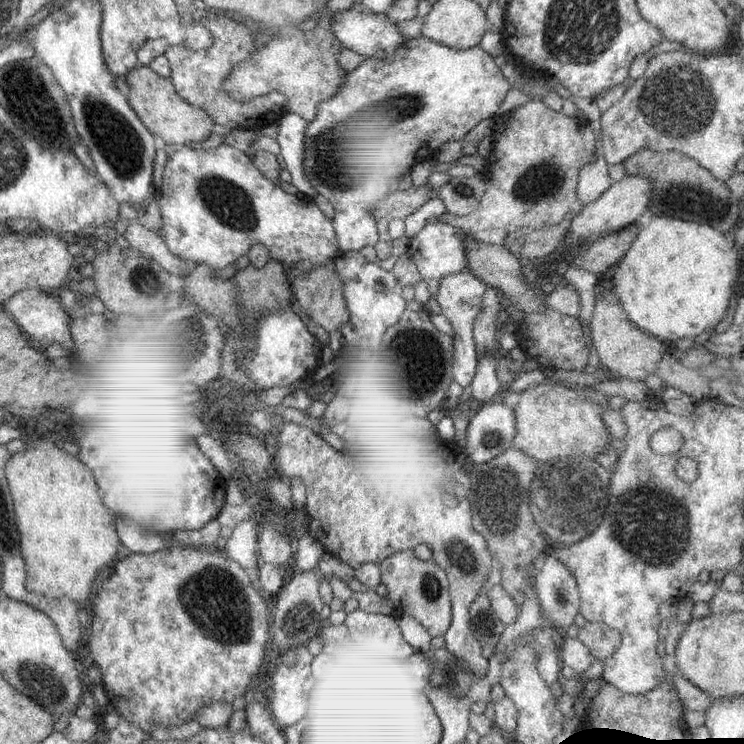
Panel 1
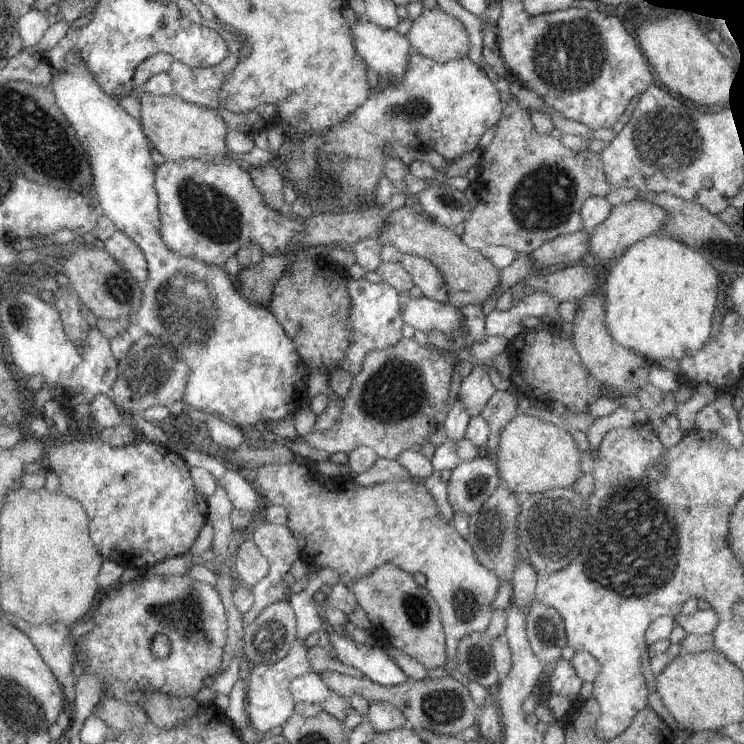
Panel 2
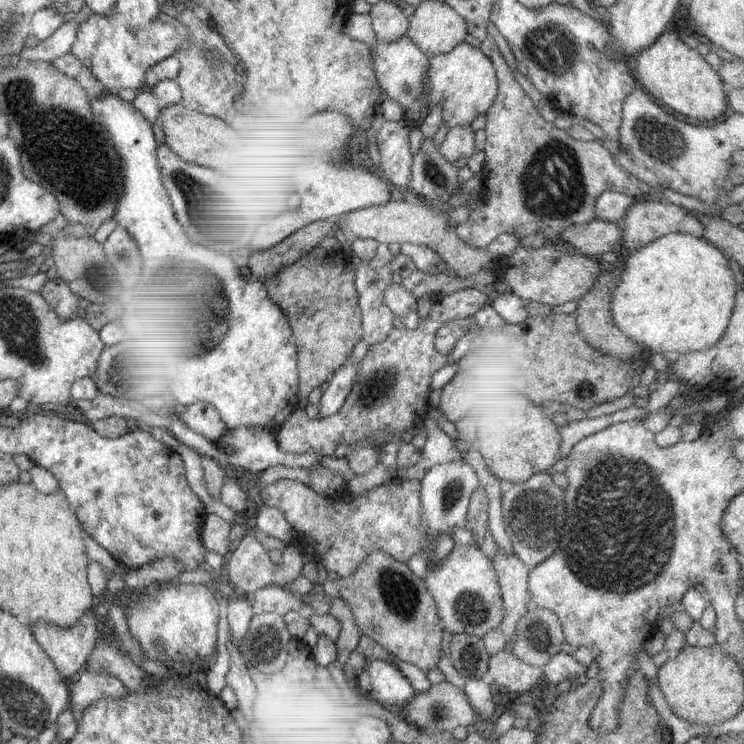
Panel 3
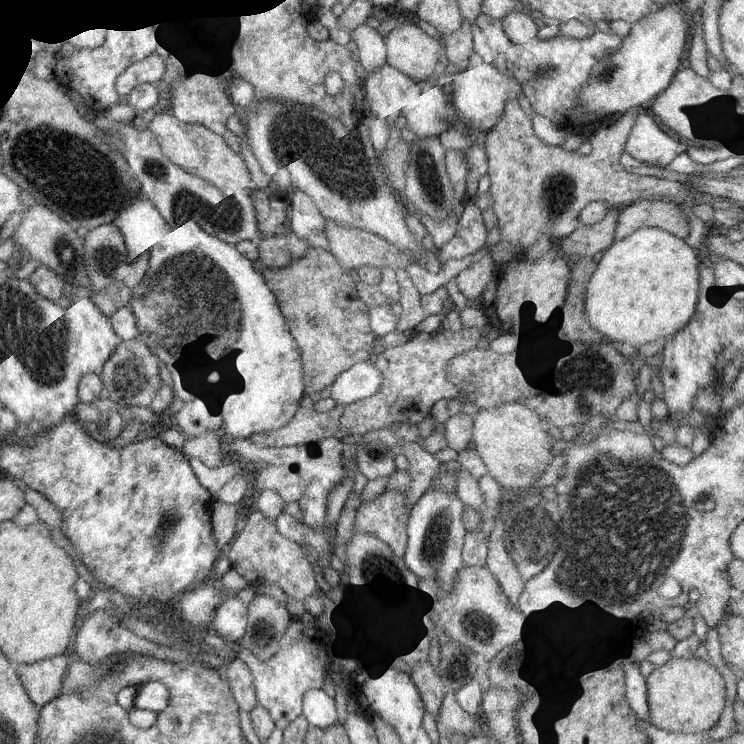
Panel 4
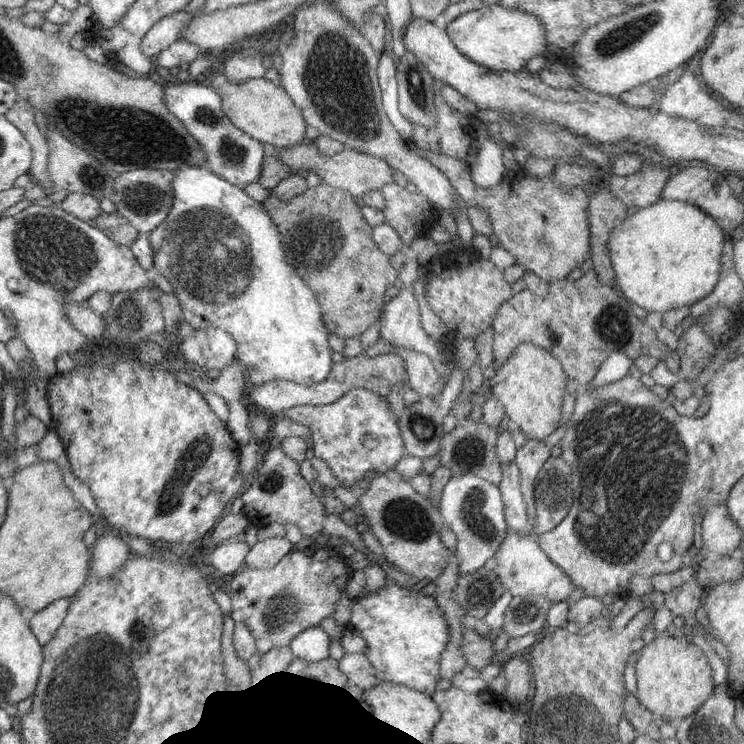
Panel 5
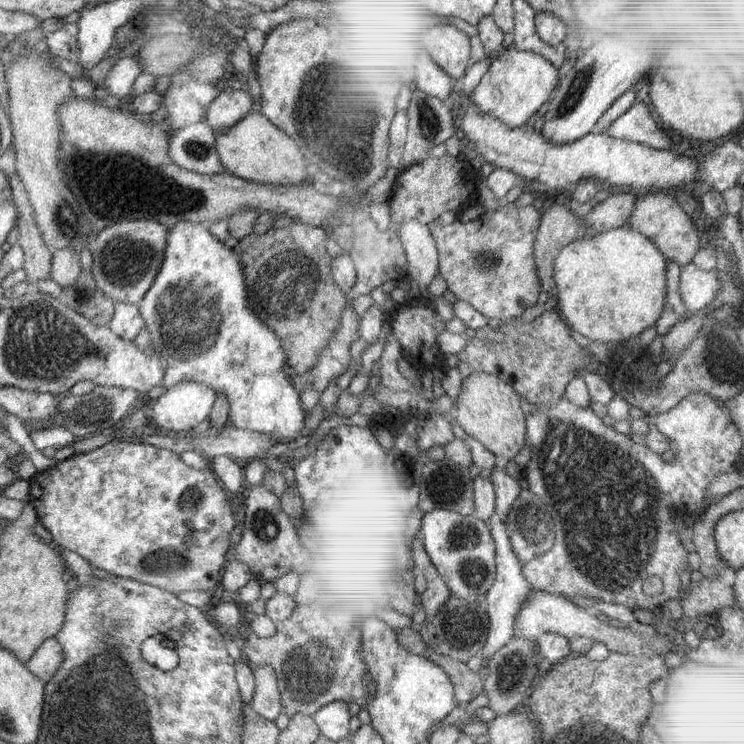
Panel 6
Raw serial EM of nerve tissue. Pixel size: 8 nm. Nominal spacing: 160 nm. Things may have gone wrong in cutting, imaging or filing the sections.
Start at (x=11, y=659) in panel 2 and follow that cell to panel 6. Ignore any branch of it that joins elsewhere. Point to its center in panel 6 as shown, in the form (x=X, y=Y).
(x=10, y=698)

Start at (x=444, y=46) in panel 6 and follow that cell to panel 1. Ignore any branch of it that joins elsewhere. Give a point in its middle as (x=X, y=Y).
(x=455, y=21)

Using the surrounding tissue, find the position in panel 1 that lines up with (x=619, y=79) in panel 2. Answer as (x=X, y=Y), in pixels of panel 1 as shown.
(x=623, y=40)

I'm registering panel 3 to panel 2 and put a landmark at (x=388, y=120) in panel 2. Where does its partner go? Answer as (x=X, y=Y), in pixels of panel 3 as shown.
(x=390, y=119)

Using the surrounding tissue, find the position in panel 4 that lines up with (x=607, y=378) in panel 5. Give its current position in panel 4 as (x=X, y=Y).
(x=588, y=422)

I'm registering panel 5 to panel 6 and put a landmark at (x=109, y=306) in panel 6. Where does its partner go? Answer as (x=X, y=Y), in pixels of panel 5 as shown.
(x=127, y=228)

